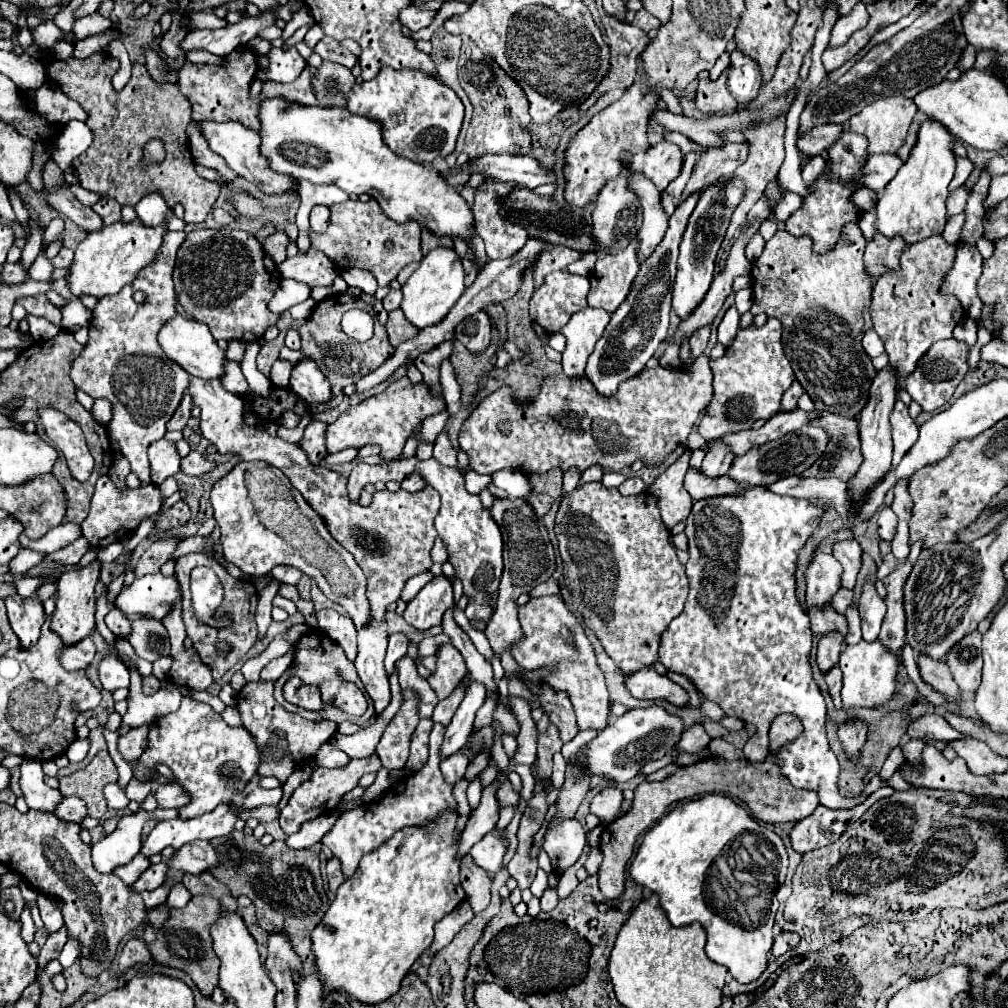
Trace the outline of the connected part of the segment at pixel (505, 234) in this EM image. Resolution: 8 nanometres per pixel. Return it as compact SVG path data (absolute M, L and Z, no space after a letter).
M483 181L483 185L475 193L475 229L479 231L481 239L485 241L487 257L489 259L505 259L515 255L525 241L529 239L527 231L519 225L507 222L497 213L497 197L507 195L515 183L497 183L497 181Z

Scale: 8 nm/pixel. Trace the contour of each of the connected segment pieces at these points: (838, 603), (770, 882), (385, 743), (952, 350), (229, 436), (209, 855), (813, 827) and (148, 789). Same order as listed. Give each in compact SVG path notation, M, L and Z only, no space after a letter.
M839 587L837 595L833 595L833 599L831 599L831 607L833 607L837 613L843 613L843 611L851 605L853 597L855 597L853 591L849 591L849 589L845 589L845 587Z
M711 793L701 799L685 801L659 819L657 825L645 833L643 843L629 865L629 873L639 885L649 887L661 897L661 907L673 927L683 927L693 921L701 923L707 931L709 959L725 965L739 983L751 983L759 979L767 967L767 955L773 945L771 929L775 923L771 901L775 891L785 883L787 865L787 849L773 831L763 829L757 819L731 797Z
M403 691L403 695L405 695L405 703L399 709L399 713L391 719L391 723L387 725L383 737L377 745L377 751L375 751L379 755L383 767L389 771L405 767L405 761L409 755L409 741L419 723L417 697L407 691Z
M955 339L937 341L917 361L915 371L911 375L907 375L905 389L909 391L909 395L913 397L913 401L917 401L921 405L923 411L935 411L935 409L939 409L941 405L945 405L951 399L955 387L959 385L959 381L965 377L967 371L969 371L969 365L967 365L967 347L963 343L957 343Z
M189 379L189 393L193 397L193 405L201 409L201 433L205 439L209 439L219 453L233 453L239 455L243 461L267 461L273 467L279 467L301 491L305 501L325 519L329 533L341 543L357 561L357 565L363 569L367 577L367 601L371 605L371 617L367 621L367 627L363 627L357 635L359 641L359 655L355 659L355 667L359 671L359 677L373 699L377 715L383 713L383 709L391 701L389 681L383 669L383 659L387 651L387 621L385 611L389 603L395 603L401 595L401 589L405 581L421 571L427 571L433 563L429 557L429 551L433 547L433 541L437 539L437 531L433 525L433 519L439 511L439 495L433 487L425 485L421 491L409 493L399 489L397 493L391 491L377 491L373 495L373 503L369 507L353 505L347 497L347 485L345 477L325 469L321 465L313 465L303 449L299 445L287 443L279 437L269 437L267 433L259 431L257 427L243 425L243 399L239 395L229 393L219 379Z
M209 841L187 843L185 847L177 849L173 859L169 861L169 867L185 873L193 873L193 875L209 871L215 865L217 865L217 853L209 845Z
M882 787L873 792L865 803L853 807L853 809L829 809L825 805L819 805L809 819L803 819L795 825L791 831L791 843L797 853L807 853L819 847L825 847L833 843L851 823L855 823L871 805L876 801L889 797L896 790L892 787Z
M131 777L131 781L127 783L127 787L125 787L125 793L127 793L127 797L131 799L131 801L137 801L137 803L143 803L143 799L149 795L149 793L153 793L153 789L155 789L155 783L147 783L147 781L137 781L135 777Z

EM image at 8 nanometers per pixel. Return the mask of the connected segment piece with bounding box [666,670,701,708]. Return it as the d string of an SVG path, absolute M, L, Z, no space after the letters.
M668 670L666 675L669 677L669 679L679 684L681 687L683 687L683 689L686 690L686 692L689 694L690 705L694 708L699 708L701 701L694 685L682 675L670 672Z

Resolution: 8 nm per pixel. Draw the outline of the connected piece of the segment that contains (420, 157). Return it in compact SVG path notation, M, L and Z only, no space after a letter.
M383 67L375 79L357 83L349 91L347 111L353 115L361 115L361 117L367 117L371 121L377 121L381 125L381 131L383 131L383 141L399 157L411 159L415 163L431 163L435 157L445 157L445 155L453 153L461 123L463 123L465 107L451 87L447 87L443 81L439 81L437 77L433 77L429 73L413 71L413 69Z

